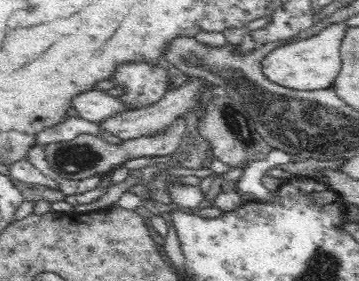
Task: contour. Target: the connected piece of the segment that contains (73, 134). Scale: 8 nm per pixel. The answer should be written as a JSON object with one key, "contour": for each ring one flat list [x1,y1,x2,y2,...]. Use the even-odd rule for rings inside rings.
{"contour":[[67,118,64,122,52,126,52,128,46,128,42,130,35,140,40,147,50,146,50,144,56,144,56,142,72,142,84,134,90,134,96,137,102,137,105,142,111,144,121,144,118,138,112,136,103,136,103,131,99,124,89,122,82,118]]}

